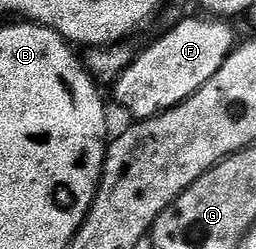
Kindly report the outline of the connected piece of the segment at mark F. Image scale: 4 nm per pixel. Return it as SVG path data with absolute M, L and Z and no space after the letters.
M187 16L175 22L163 38L158 38L146 51L139 53L131 66L113 83L114 98L126 106L131 119L155 118L174 106L179 106L192 96L224 64L227 56L236 48L234 30L229 21L217 16Z

